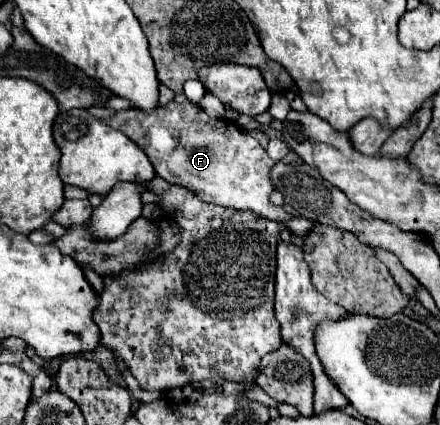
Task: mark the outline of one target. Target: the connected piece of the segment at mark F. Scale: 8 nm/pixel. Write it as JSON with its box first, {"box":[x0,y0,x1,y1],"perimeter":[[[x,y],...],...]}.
{"box":[105,102,317,238],"perimeter":[[[169,102],[167,106],[157,106],[151,112],[139,108],[123,110],[117,112],[113,118],[107,118],[105,122],[115,130],[127,134],[139,148],[145,150],[157,176],[161,176],[169,184],[189,188],[203,202],[237,210],[251,210],[261,218],[287,224],[287,228],[301,238],[305,238],[309,230],[317,224],[301,216],[291,216],[281,206],[271,204],[269,196],[275,186],[269,172],[275,162],[249,132],[239,130],[239,126],[231,120],[209,118],[197,104],[191,102]]]}

